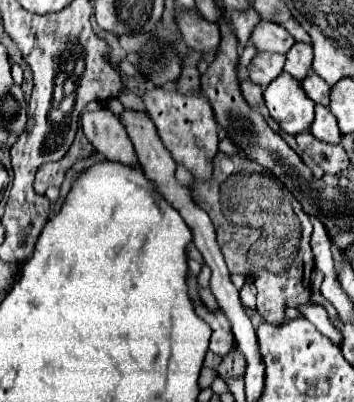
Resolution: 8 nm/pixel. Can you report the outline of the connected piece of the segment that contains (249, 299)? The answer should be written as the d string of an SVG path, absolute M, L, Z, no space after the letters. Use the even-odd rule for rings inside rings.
M245 283L239 291L240 299L243 305L252 310L256 309L257 290L253 283Z

